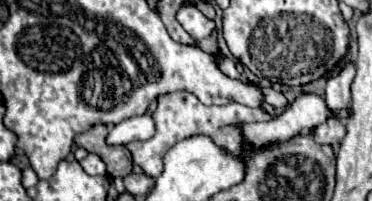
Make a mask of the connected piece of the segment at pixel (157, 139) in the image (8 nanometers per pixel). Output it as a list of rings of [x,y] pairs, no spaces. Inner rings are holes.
[[[166,93],[158,97],[158,107],[152,113],[156,133],[148,141],[132,141],[126,145],[126,149],[132,153],[132,161],[144,169],[146,175],[158,177],[162,173],[162,157],[164,153],[176,145],[176,141],[182,141],[184,137],[192,135],[210,135],[218,145],[226,147],[230,153],[240,153],[240,129],[236,127],[238,121],[268,121],[272,115],[268,115],[262,109],[252,109],[246,105],[238,107],[204,107],[192,93]]]

